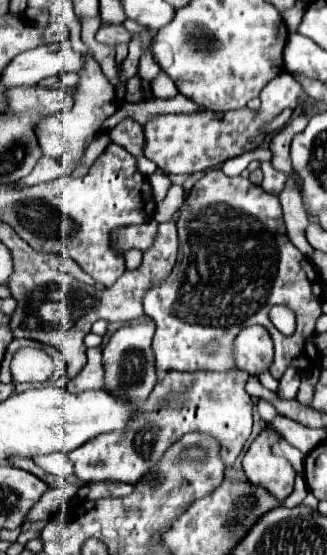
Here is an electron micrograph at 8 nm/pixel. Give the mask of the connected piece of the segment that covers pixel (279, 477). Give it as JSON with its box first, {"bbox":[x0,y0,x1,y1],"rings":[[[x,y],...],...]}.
{"bbox":[244,429,296,501],"rings":[[[264,429],[250,449],[244,455],[244,473],[246,477],[262,487],[268,487],[272,495],[284,501],[294,489],[296,471],[286,457],[278,457],[272,453],[272,445],[280,441],[280,435],[272,429]]]}

